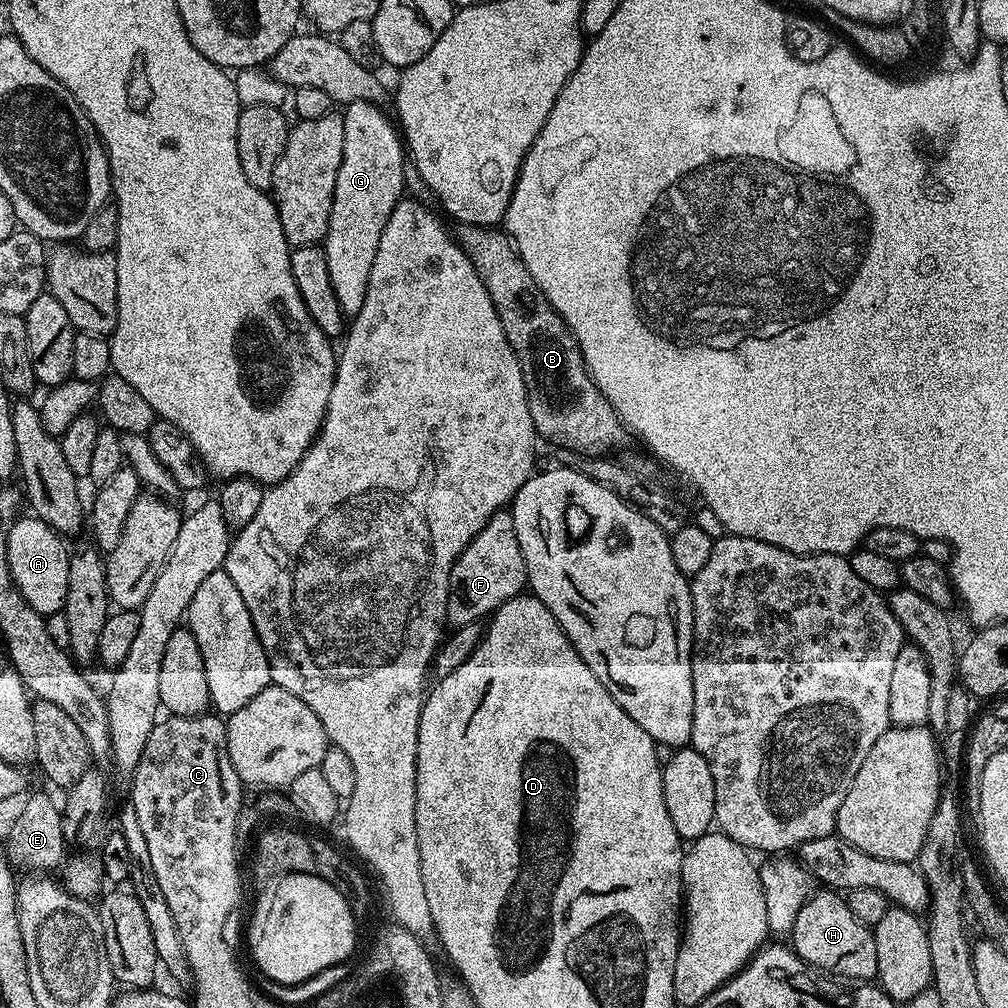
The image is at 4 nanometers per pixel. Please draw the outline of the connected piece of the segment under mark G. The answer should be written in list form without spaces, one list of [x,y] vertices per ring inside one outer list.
[[[354,102],[342,112],[342,166],[338,166],[338,182],[334,182],[334,202],[322,251],[330,284],[334,286],[334,298],[338,298],[338,306],[348,318],[356,316],[362,310],[362,302],[366,302],[378,242],[382,242],[394,206],[406,192],[406,145],[393,117],[388,117],[384,110],[378,104]]]

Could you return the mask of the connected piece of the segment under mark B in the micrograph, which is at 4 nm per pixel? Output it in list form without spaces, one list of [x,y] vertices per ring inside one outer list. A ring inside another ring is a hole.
[[[466,224],[459,230],[458,239],[464,253],[470,258],[474,270],[478,270],[478,278],[482,278],[494,302],[494,310],[498,310],[502,330],[506,330],[506,338],[516,352],[518,366],[522,366],[528,387],[530,418],[536,423],[537,437],[544,439],[545,436],[560,448],[586,456],[616,454],[612,452],[630,440],[630,433],[614,406],[608,404],[608,399],[592,380],[580,347],[566,326],[565,317],[538,295],[515,244],[495,227]]]

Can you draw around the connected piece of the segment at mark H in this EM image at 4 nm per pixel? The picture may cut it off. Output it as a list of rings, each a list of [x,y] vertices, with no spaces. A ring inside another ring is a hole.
[[[816,890],[798,910],[790,933],[790,947],[807,964],[848,982],[872,982],[878,970],[878,950],[873,929],[850,914],[847,899],[836,890]]]

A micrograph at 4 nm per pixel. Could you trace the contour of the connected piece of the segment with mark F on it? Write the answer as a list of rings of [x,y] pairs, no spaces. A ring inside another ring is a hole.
[[[498,511],[482,530],[478,530],[450,570],[447,623],[453,626],[475,624],[491,617],[507,600],[521,595],[527,583],[528,571],[522,558],[522,546],[518,546],[518,530],[514,530],[512,513]]]

